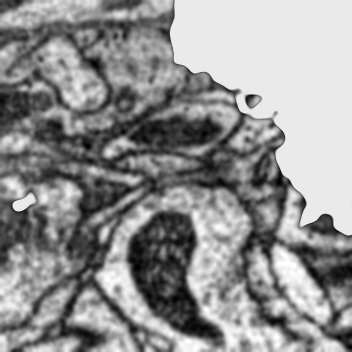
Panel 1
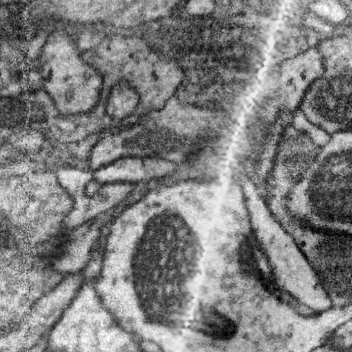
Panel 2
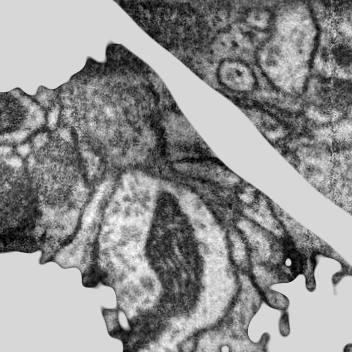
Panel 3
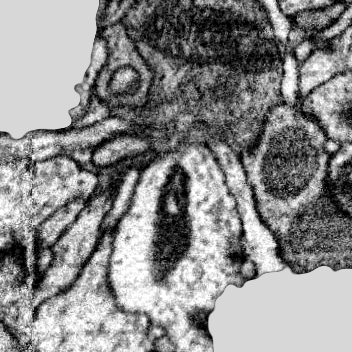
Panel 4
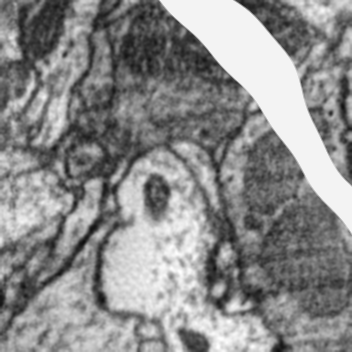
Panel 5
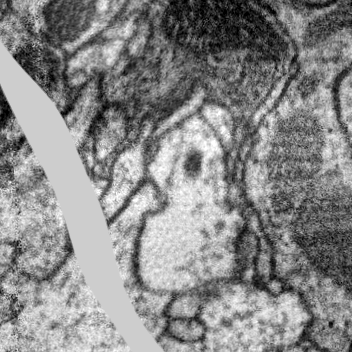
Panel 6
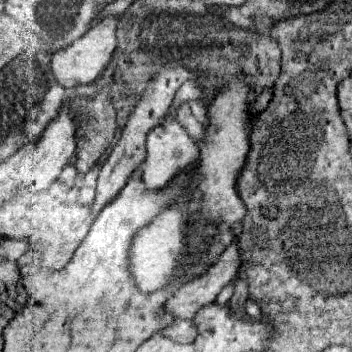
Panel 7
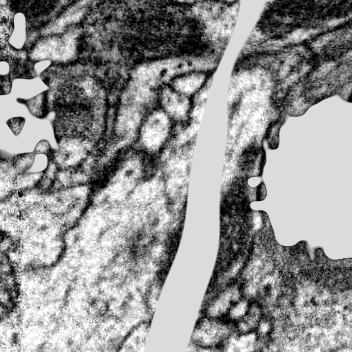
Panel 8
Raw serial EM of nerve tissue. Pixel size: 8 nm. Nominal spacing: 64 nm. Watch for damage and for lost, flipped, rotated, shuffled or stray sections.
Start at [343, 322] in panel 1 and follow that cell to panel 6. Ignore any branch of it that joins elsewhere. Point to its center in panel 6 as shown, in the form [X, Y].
[192, 246]

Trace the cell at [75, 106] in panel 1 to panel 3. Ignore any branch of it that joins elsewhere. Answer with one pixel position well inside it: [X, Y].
[284, 59]

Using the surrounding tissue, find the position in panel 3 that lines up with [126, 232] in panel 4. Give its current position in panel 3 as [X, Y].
[215, 242]

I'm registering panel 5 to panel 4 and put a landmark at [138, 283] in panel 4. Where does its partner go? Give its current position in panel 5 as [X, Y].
[125, 291]

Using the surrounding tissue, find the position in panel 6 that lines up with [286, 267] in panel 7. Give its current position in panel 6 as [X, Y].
[304, 257]

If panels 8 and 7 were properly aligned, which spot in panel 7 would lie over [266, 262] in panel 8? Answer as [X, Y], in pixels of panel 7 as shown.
[250, 257]

